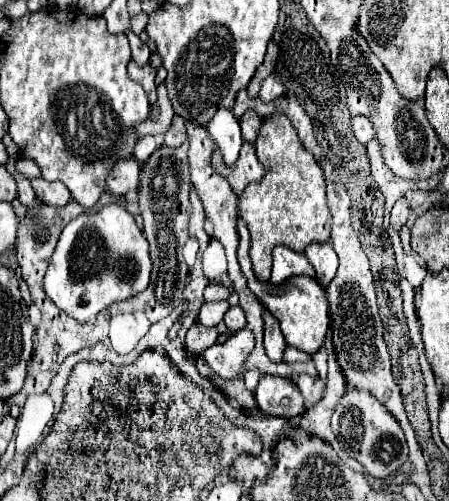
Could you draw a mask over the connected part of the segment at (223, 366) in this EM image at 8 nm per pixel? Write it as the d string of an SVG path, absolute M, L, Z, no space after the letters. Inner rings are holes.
M245 327L233 333L225 343L215 343L203 351L203 359L211 369L215 369L223 379L235 379L243 373L243 361L249 357L255 345L253 333Z

